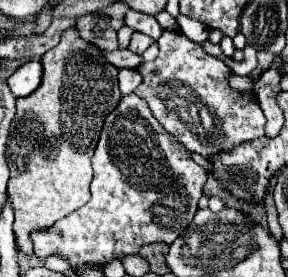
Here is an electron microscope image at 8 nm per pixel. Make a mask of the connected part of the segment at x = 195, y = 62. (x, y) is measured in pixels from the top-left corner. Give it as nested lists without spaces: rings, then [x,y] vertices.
[[[164,29],[157,42],[161,45],[161,57],[137,67],[143,83],[135,89],[135,95],[149,103],[153,115],[175,139],[185,143],[189,151],[213,157],[233,145],[265,135],[267,119],[261,107],[243,103],[239,91],[229,87],[227,73],[231,69],[223,61],[209,55],[201,45],[180,32]]]

